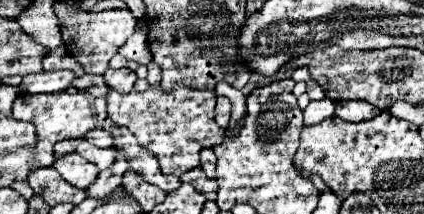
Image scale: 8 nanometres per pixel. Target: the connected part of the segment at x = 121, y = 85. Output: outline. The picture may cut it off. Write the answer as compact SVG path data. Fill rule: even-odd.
M109 68L103 76L105 76L107 84L109 84L113 90L121 92L121 94L131 92L131 90L133 90L133 84L135 84L135 80L137 80L135 72L129 70L129 68L117 68L117 70Z

